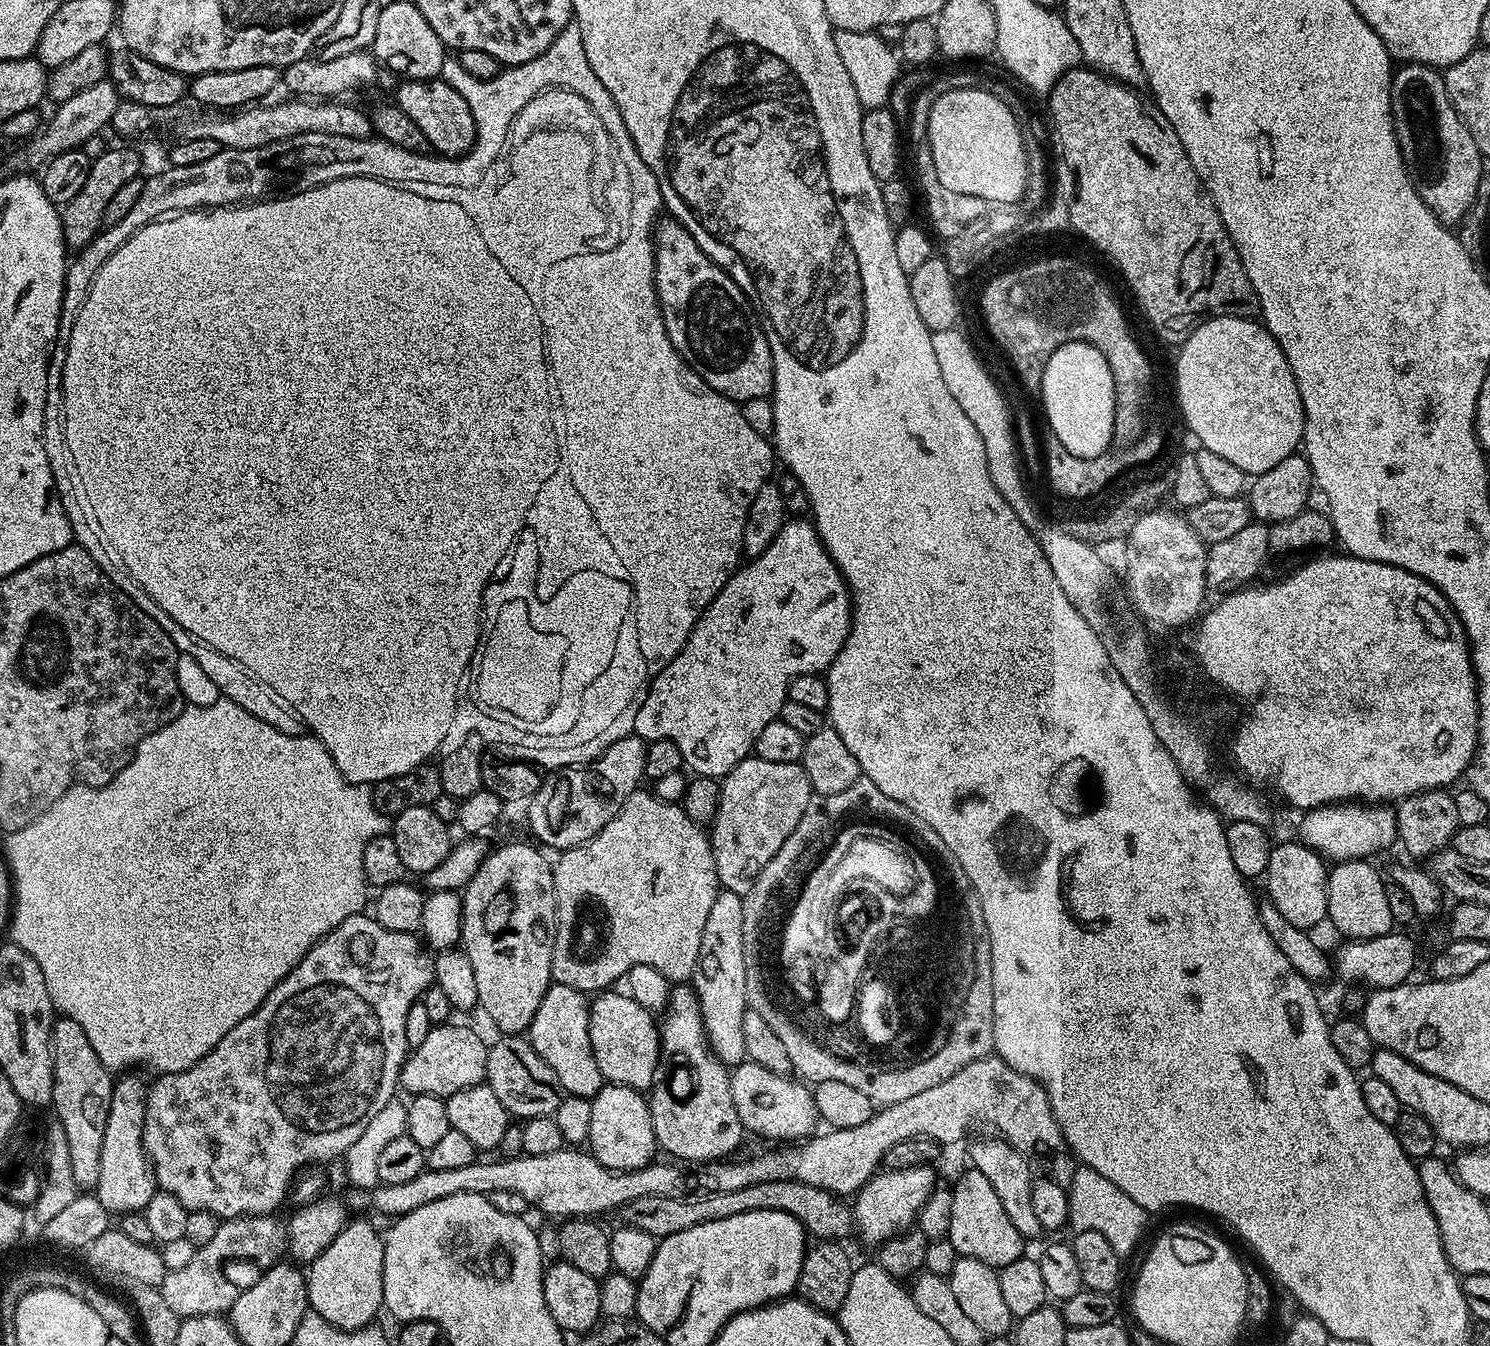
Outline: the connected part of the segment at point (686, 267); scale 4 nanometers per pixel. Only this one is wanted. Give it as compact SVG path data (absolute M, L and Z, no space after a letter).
M664 218L655 225L654 247L656 297L674 350L723 396L737 402L768 396L772 391L770 346L759 319L748 317L750 301L743 290L674 219Z

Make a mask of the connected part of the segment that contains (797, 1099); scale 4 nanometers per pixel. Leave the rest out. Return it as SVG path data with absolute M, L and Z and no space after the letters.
M745 1059L743 1064L735 1065L731 1069L728 1081L730 1082L730 1098L734 1098L734 1110L738 1110L738 1118L742 1122L745 1133L752 1135L753 1132L754 1135L765 1136L768 1140L800 1142L817 1131L816 1103L812 1097L813 1089L807 1083L782 1072L766 1070L766 1066L758 1066L749 1059Z

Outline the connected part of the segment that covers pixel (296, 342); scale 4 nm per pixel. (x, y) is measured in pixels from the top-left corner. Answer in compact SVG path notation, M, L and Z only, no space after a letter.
M361 178L361 179L358 179L358 180L335 180L335 181L334 181L334 182L330 182L330 183L329 183L329 184L323 184L323 185L322 185L322 186L318 186L318 187L317 187L317 188L311 188L311 189L310 189L310 190L306 190L306 191L305 191L305 192L299 192L299 193L298 193L298 194L294 194L294 195L293 195L293 196L281 196L281 197L279 197L279 198L273 198L273 199L271 199L271 200L262 200L262 201L259 201L259 202L241 202L241 203L239 203L239 204L237 204L237 205L235 205L235 206L221 206L221 207L218 207L218 208L205 208L205 209L203 209L203 210L189 210L189 211L186 211L186 212L181 212L181 213L179 213L179 214L172 214L172 215L169 215L169 216L168 216L168 217L167 217L167 218L161 218L161 219L159 219L159 220L156 220L156 221L155 221L155 222L154 222L154 223L152 223L152 224L147 224L147 225L146 225L146 226L142 226L142 227L141 227L141 228L140 228L140 229L138 229L138 231L137 231L137 232L136 232L136 233L134 233L134 235L132 235L132 237L130 237L130 238L129 238L129 239L128 239L128 240L127 240L127 241L126 241L126 242L122 242L122 246L118 246L118 250L114 250L114 254L110 254L110 258L106 258L106 262L102 262L102 270L98 270L98 274L97 274L97 275L96 275L96 277L95 277L95 278L93 278L93 279L92 279L92 285L91 285L91 286L90 286L90 290L89 290L89 291L88 291L88 293L87 293L87 294L86 294L86 302L82 302L82 310L78 310L78 314L77 314L77 315L76 315L76 321L75 321L75 322L74 322L74 326L73 326L73 327L72 327L72 329L71 329L71 330L70 330L70 342L69 342L69 343L68 343L68 344L67 344L67 345L68 345L68 353L67 353L67 354L66 354L66 362L65 362L65 363L64 363L64 369L63 369L63 370L62 370L62 382L63 382L63 383L64 383L64 386L63 386L63 389L64 389L64 433L65 433L65 434L66 434L66 446L70 446L70 455L72 455L72 457L74 457L74 463L76 463L76 465L77 465L77 466L78 466L78 474L79 474L79 475L80 475L80 477L81 477L81 478L82 478L82 486L83 486L83 488L85 488L85 490L86 490L86 494L87 494L87 496L89 496L89 497L90 497L90 506L91 506L91 507L92 507L92 513L93 513L93 514L94 514L94 518L98 518L98 526L102 526L102 534L106 534L106 538L107 538L107 539L108 539L108 541L109 541L109 542L110 542L110 546L111 546L111 547L112 547L112 549L114 549L114 551L116 551L116 553L118 553L118 555L120 555L120 557L121 557L121 558L122 558L122 562L123 562L123 563L124 563L124 565L125 565L125 566L126 566L126 570L127 570L127 571L128 571L128 572L129 572L129 573L130 573L130 575L131 575L131 576L132 576L132 577L134 577L134 579L136 579L136 581L137 581L137 582L138 582L138 586L142 586L142 590L146 590L146 594L150 594L150 598L154 598L154 602L158 602L158 606L162 606L162 610L166 610L166 614L170 614L170 618L174 618L174 622L178 622L178 626L182 626L182 630L186 630L186 631L187 631L187 632L189 632L189 633L190 633L190 634L194 634L194 635L195 635L195 636L196 636L196 637L198 637L198 639L199 639L199 640L201 640L201 641L202 641L202 642L203 642L203 643L204 643L204 644L209 644L209 645L210 645L210 647L211 647L211 648L213 648L213 649L214 649L214 650L218 650L218 651L219 651L219 652L221 652L221 653L222 653L222 654L226 654L226 658L230 658L230 659L232 659L232 660L233 660L233 662L235 662L235 663L236 663L236 664L238 664L238 665L240 665L240 666L241 666L241 667L242 667L242 668L243 668L243 669L244 669L244 670L245 670L245 671L247 671L247 672L248 672L248 673L251 673L251 674L252 674L252 676L254 676L254 677L256 677L256 678L257 678L257 679L258 679L258 680L259 680L259 681L260 681L260 683L261 683L261 684L263 684L263 685L264 685L264 686L265 686L265 688L267 688L267 689L268 689L268 691L269 691L269 692L271 692L271 693L272 693L272 694L273 694L273 695L274 695L274 696L275 696L275 697L276 697L276 698L277 698L277 699L278 699L278 700L279 700L279 701L281 701L281 702L283 702L283 703L284 703L284 704L285 704L285 705L287 705L287 707L288 707L288 708L290 708L290 709L291 709L291 710L292 710L292 712L294 712L294 713L295 713L295 714L296 714L296 716L298 716L298 717L299 717L299 718L300 718L300 720L301 720L301 721L302 721L302 722L303 722L303 724L304 724L304 726L305 726L305 729L307 729L307 731L308 731L308 732L309 732L309 733L311 733L311 735L313 735L313 736L315 736L315 737L316 737L316 738L317 738L317 739L319 739L319 740L320 740L320 741L321 741L321 742L322 742L322 745L324 745L324 747L325 747L325 748L326 748L326 750L328 750L328 751L329 751L329 753L330 753L330 755L332 755L332 756L333 756L333 760L334 760L334 762L336 762L336 763L337 763L337 766L338 766L338 770L340 770L340 771L341 771L341 772L342 772L342 774L343 774L343 775L344 775L344 776L345 776L345 778L347 778L347 779L348 779L348 780L349 780L349 782L350 782L350 783L354 783L354 784L365 784L365 785L369 785L369 786L371 786L371 785L373 785L373 784L376 784L376 783L377 783L377 782L379 782L379 780L385 780L385 779L386 779L386 778L394 778L394 777L395 777L395 776L397 776L397 775L398 775L398 774L406 774L406 773L407 773L407 772L409 772L409 771L410 771L410 770L414 770L414 769L415 769L415 768L416 768L416 767L418 767L418 765L420 765L420 764L426 764L426 763L429 763L429 761L431 761L431 760L432 760L432 759L433 759L433 757L432 757L432 755L434 755L434 754L435 754L435 752L436 752L436 751L438 751L438 752L437 752L437 753L439 753L439 752L440 752L440 751L441 751L441 748L440 748L440 743L442 743L442 742L443 742L443 740L444 740L444 739L446 739L446 738L447 738L447 736L448 736L448 731L450 731L450 730L451 730L451 728L452 728L452 723L454 723L454 722L455 722L455 720L456 720L456 703L458 703L458 701L459 701L459 700L460 700L460 699L461 699L461 696L459 696L459 695L458 695L458 693L457 693L457 689L458 689L458 688L459 688L459 687L460 687L460 668L464 668L464 667L465 667L465 666L466 666L466 662L468 662L468 652L472 652L472 647L474 647L474 646L478 646L478 609L479 609L479 608L480 608L480 588L484 588L484 580L485 580L485 579L486 579L486 578L487 578L487 576L488 576L488 572L492 572L492 564L496 564L496 560L500 560L500 552L502 552L502 551L503 551L503 547L505 547L505 546L506 546L506 545L507 545L507 543L508 543L508 540L509 540L509 538L510 538L510 537L511 537L511 531L513 531L513 530L514 530L514 529L515 529L515 527L517 527L517 526L518 526L518 521L519 521L519 520L521 520L521 519L522 519L522 517L523 517L523 514L524 514L524 507L526 507L526 506L527 506L527 504L531 504L531 502L532 502L532 496L533 496L533 495L534 495L534 496L536 496L536 490L537 490L537 488L538 488L538 487L539 487L539 483L541 483L541 482L543 482L543 480L544 480L544 478L545 478L545 476L548 476L548 472L549 472L549 471L550 471L550 465L551 465L551 464L556 464L556 450L555 450L555 448L553 448L553 446L552 446L552 443L551 443L551 442L550 442L550 430L549 430L549 428L548 428L548 400L547 400L547 398L545 398L545 396L544 396L544 355L546 355L546 353L545 353L545 350L544 350L544 327L543 327L543 326L541 326L541 324L540 324L540 314L539 314L539 311L538 311L538 304L537 304L537 301L536 301L536 300L535 300L535 299L533 299L533 297L532 297L532 300L531 300L531 298L530 298L530 297L528 297L528 292L527 292L527 290L526 290L526 289L524 289L524 288L523 288L523 286L522 286L522 285L520 285L520 284L519 284L519 282L518 282L518 281L516 281L516 280L515 280L515 279L516 279L516 278L517 278L517 277L516 277L516 276L515 276L515 275L513 275L513 273L511 273L511 272L507 272L507 270L506 270L506 269L505 269L505 268L504 268L504 267L503 267L503 266L502 266L502 262L498 262L498 258L494 258L494 254L490 254L490 250L489 250L489 249L488 249L488 247L487 247L487 246L486 246L486 242L482 242L482 234L481 234L481 233L480 233L480 231L479 231L479 230L478 230L478 229L476 229L476 224L475 224L475 222L473 222L473 220L472 220L472 217L471 217L471 215L470 215L470 214L469 214L469 212L467 212L467 210L465 210L465 208L463 208L463 207L462 207L462 206L458 206L458 205L457 205L457 204L455 204L455 203L454 203L454 202L450 202L450 201L449 201L449 200L442 200L442 199L439 199L439 198L437 198L437 197L436 197L436 196L435 196L435 195L432 195L432 194L425 194L425 193L424 193L424 192L423 192L423 191L420 191L420 190L413 190L413 189L412 189L412 188L411 188L411 187L408 187L408 186L397 186L397 185L395 185L395 184L393 184L393 183L391 183L391 182L389 182L389 181L387 181L387 180L365 180L365 179L363 179L363 178Z

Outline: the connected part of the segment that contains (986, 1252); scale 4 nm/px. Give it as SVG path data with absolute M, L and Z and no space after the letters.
M969 1167L951 1185L953 1205L950 1211L950 1226L947 1240L954 1246L957 1257L978 1258L978 1262L986 1262L986 1266L997 1270L1010 1266L1020 1256L1025 1255L1026 1241L1017 1228L1010 1222L1006 1210L999 1200L994 1186L977 1168Z

